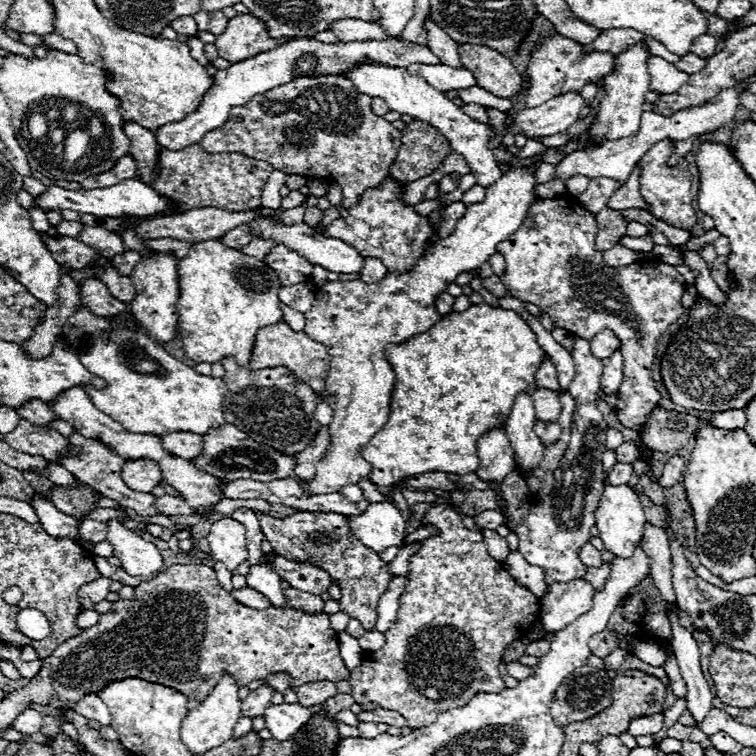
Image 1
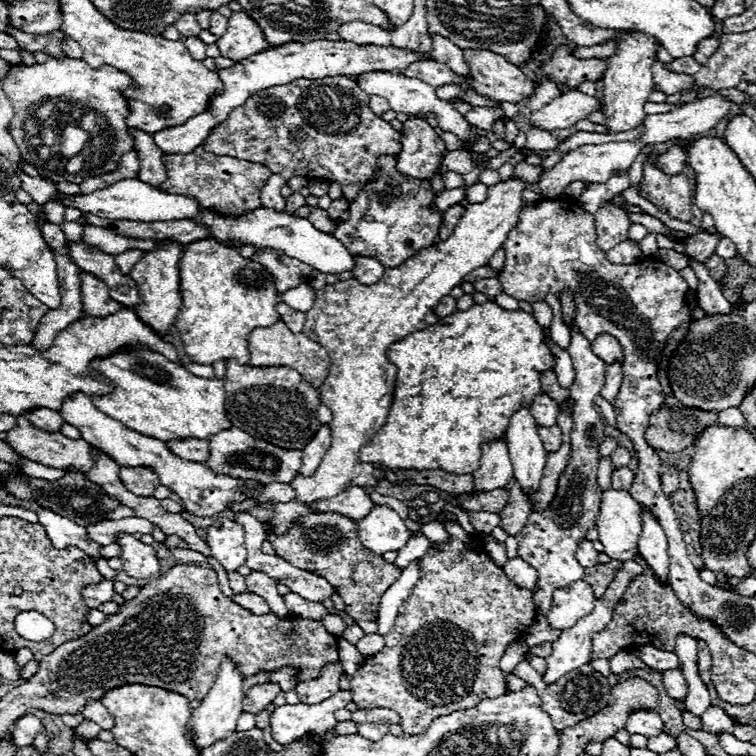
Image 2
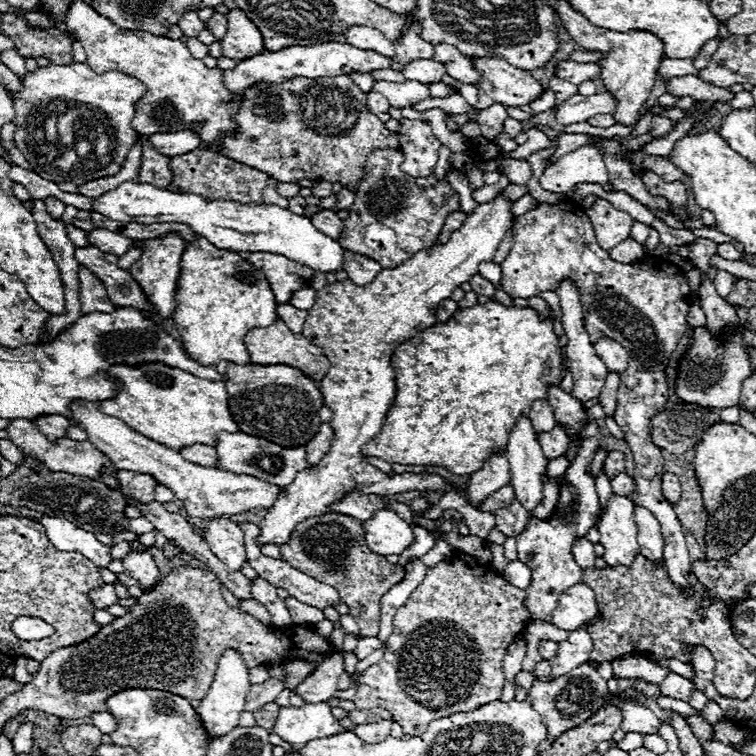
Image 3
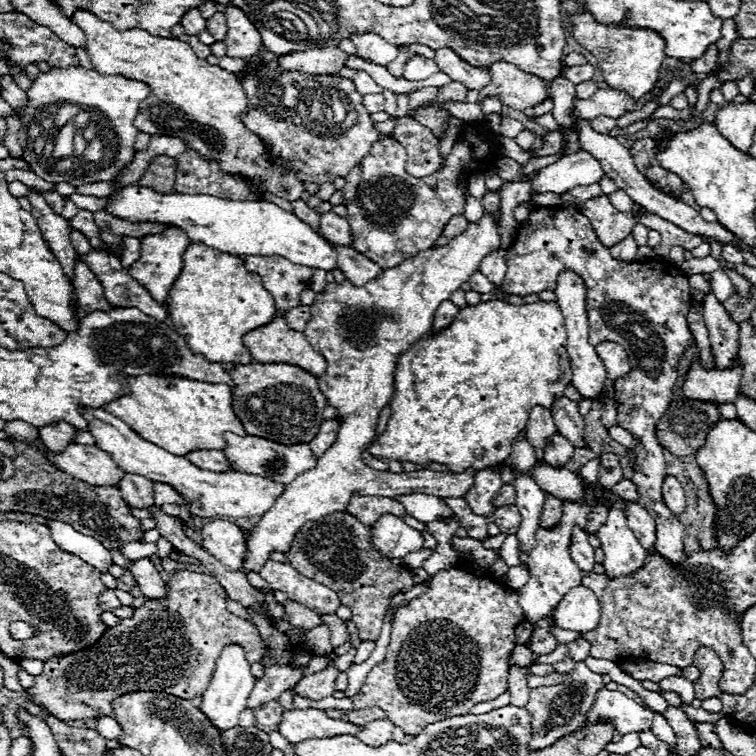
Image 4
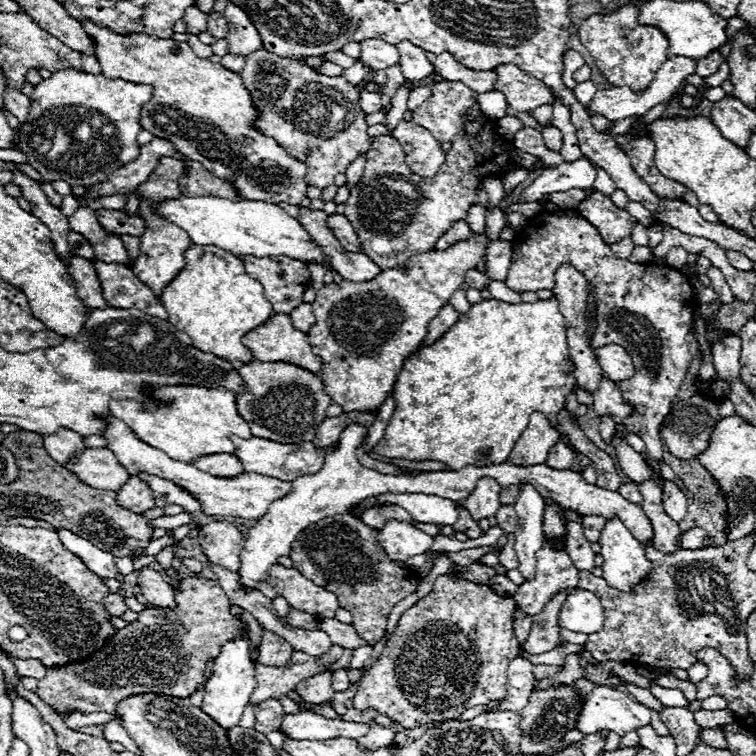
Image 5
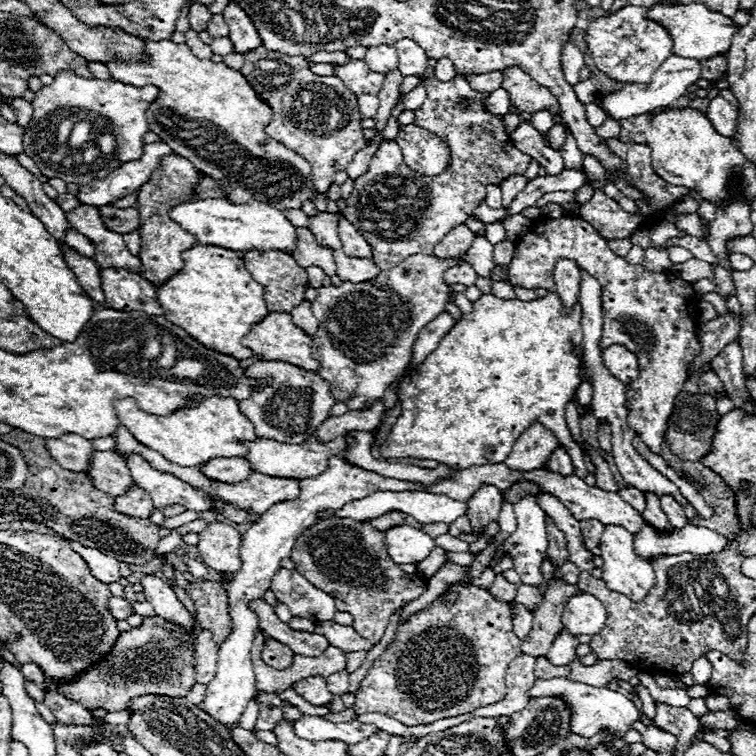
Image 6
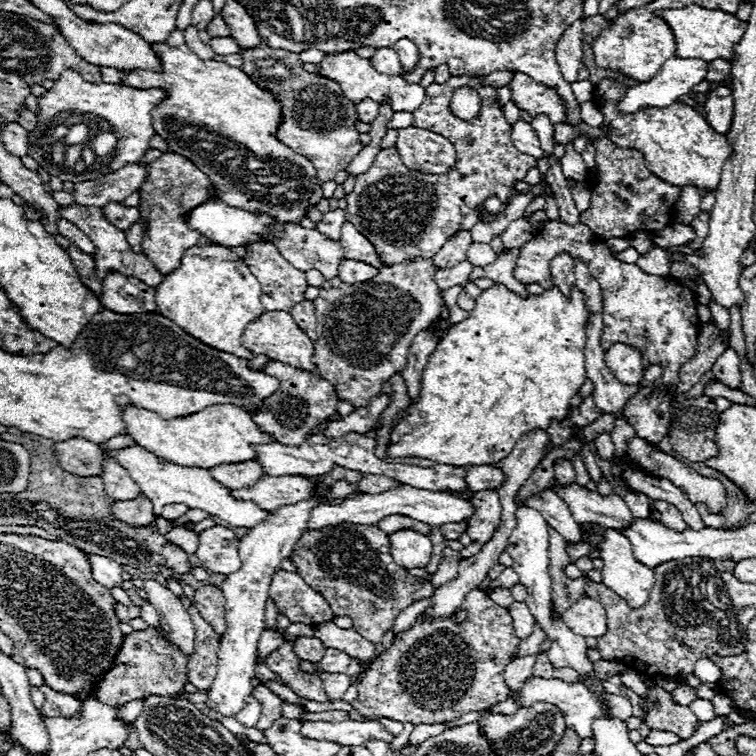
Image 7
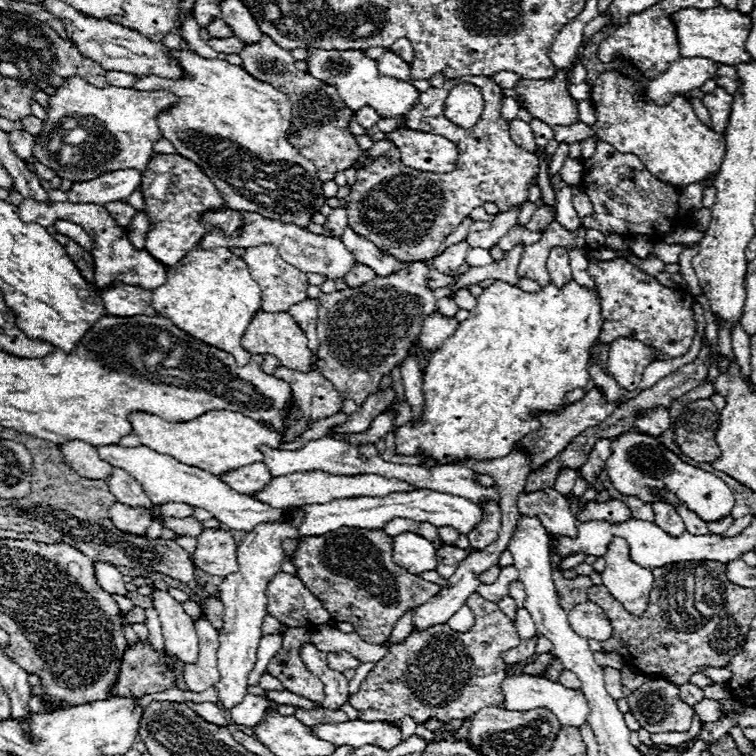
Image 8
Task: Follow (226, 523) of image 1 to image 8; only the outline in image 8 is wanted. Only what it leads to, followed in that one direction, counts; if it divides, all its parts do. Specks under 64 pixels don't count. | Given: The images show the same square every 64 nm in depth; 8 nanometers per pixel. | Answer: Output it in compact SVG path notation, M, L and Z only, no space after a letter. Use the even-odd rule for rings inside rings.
M222 528L204 530L198 536L192 562L198 570L208 572L212 576L228 576L228 574L238 572L236 548L238 544L230 532Z

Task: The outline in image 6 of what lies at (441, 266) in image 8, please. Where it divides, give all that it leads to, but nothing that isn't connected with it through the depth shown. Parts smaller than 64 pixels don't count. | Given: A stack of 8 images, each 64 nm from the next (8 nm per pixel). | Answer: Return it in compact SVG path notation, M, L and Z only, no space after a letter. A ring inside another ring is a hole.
M466 224L456 226L454 230L450 230L434 248L434 254L438 258L462 257L474 242L474 234L470 232L470 228Z

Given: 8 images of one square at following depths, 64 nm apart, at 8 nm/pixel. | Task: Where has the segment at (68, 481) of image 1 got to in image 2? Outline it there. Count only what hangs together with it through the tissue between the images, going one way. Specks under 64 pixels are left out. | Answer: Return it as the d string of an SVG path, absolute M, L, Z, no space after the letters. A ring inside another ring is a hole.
M23 458L21 468L24 474L34 476L34 478L44 478L44 480L58 480L58 478L64 478L64 476L66 476L64 470L50 468L50 466L42 466L42 464L30 462L30 460L26 458Z

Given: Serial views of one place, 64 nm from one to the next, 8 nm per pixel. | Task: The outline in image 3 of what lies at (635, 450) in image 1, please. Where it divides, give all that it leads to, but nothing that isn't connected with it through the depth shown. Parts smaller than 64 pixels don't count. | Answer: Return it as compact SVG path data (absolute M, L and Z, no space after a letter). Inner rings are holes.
M612 450L604 462L604 470L608 478L614 478L618 476L618 472L624 472L624 464L626 464L626 456L620 450Z

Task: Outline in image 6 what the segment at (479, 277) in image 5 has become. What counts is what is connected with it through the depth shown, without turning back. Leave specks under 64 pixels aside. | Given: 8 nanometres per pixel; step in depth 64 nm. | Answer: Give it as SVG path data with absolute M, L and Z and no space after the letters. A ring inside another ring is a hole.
M462 264L458 268L452 268L450 272L446 272L446 280L450 280L452 284L464 284L464 286L474 286L476 284L478 274L474 272L474 268L470 264Z

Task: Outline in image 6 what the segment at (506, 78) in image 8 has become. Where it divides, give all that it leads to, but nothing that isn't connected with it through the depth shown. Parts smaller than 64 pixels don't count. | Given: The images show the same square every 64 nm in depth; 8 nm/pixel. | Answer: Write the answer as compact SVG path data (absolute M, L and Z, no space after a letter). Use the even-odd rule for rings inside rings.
M486 72L486 74L470 74L466 76L470 88L476 92L494 92L502 84L502 72Z

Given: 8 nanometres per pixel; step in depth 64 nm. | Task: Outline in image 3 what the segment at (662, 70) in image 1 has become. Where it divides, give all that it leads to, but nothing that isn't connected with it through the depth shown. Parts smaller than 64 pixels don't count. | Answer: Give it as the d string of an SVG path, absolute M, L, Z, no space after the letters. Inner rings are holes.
M696 76L670 78L670 80L666 80L666 90L672 96L692 96L696 102L698 100L722 100L722 102L728 102L728 100L732 100L736 96L728 88L710 86L710 84L702 82Z

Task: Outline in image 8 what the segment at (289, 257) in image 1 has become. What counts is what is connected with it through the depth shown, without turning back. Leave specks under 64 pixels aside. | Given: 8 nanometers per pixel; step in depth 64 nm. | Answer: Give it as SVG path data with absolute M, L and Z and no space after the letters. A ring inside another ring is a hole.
M272 244L246 248L246 254L242 256L242 260L248 264L250 274L254 276L254 280L258 280L258 284L260 284L260 290L262 290L262 310L266 310L266 312L290 310L292 304L298 304L298 300L306 298L306 290L308 290L306 272L300 272L298 268L290 266L288 262L284 262L280 258L278 250Z

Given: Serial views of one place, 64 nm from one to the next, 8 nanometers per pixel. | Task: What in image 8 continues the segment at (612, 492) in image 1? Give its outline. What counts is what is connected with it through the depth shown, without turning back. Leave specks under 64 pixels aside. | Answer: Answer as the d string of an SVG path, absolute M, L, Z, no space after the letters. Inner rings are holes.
M618 536L612 538L602 558L606 560L602 584L618 602L622 602L628 612L640 616L648 606L648 594L654 584L652 570L632 562L628 542Z

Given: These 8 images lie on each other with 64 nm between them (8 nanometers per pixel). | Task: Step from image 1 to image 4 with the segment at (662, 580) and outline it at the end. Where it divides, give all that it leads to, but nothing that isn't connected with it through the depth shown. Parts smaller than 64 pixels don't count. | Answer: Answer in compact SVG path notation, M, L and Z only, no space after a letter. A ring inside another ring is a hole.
M630 502L628 516L630 516L630 528L634 528L634 534L638 536L638 542L642 544L642 548L648 554L656 552L656 522L648 514L648 510L636 502Z

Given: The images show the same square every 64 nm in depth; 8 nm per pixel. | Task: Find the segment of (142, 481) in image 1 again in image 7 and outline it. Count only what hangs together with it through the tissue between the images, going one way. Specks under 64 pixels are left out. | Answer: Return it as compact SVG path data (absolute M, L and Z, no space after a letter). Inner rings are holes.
M140 494L134 500L116 500L112 512L114 516L118 516L118 520L126 520L126 524L134 524L134 526L150 524L154 518L152 502L144 494Z

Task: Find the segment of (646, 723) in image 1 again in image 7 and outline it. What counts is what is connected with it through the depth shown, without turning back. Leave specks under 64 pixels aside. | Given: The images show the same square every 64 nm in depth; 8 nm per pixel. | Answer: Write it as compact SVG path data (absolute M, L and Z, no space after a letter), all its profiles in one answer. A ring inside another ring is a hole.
M534 676L532 680L528 680L524 686L522 686L522 708L524 706L530 706L534 704L536 700L550 700L550 704L558 704L558 708L562 708L562 714L566 716L566 726L572 728L580 738L590 738L592 736L592 722L594 718L600 718L604 714L604 708L602 708L602 702L598 698L598 694L590 692L590 688L586 688L582 682L576 682L576 684L568 684L560 678L538 678ZM604 694L604 702L606 702L606 706L608 706L608 712L610 712L610 716L614 716L614 718L620 718L622 722L626 722L630 716L632 716L632 706L630 706L630 700L626 698L626 696L622 696L622 694Z

